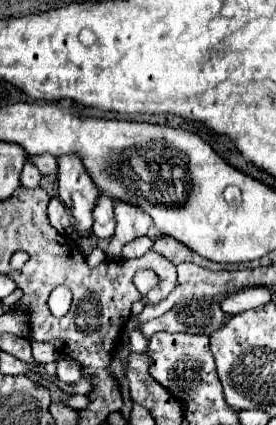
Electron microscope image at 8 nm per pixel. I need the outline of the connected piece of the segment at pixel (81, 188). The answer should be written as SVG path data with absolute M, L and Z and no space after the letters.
M61 156L59 158L59 200L71 210L77 220L77 238L91 238L91 212L99 198L99 190L85 172L79 156Z

